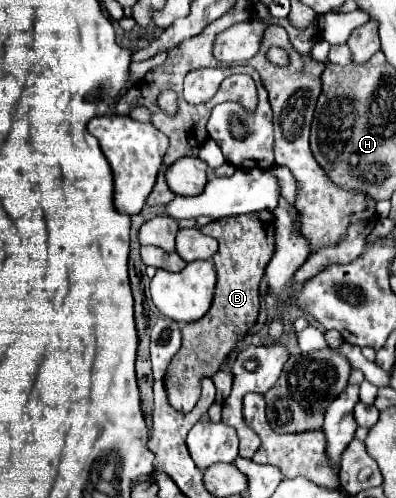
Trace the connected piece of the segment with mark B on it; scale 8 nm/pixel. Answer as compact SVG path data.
M271 211L247 213L227 219L215 219L201 227L201 233L219 241L219 251L213 255L217 269L217 287L211 311L207 311L203 319L183 325L183 347L173 357L163 379L169 403L177 411L189 413L195 407L201 395L201 379L217 373L229 351L237 345L239 339L247 335L247 329L257 321L259 281L275 251L275 225L271 214Z

